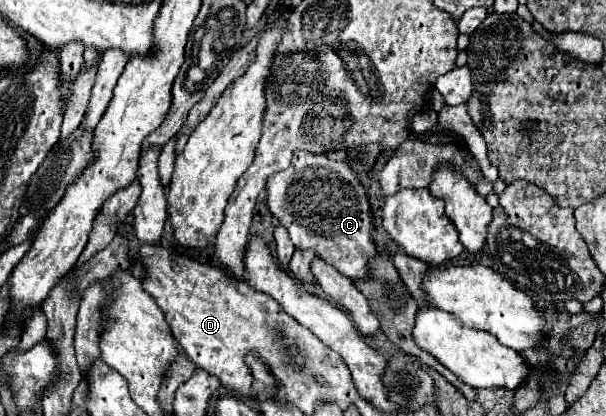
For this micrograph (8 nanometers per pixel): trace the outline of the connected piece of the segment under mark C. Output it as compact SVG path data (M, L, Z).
M295 153L289 169L279 171L267 179L267 207L281 221L281 225L289 231L291 241L297 249L311 249L319 259L333 265L339 273L349 279L369 279L371 269L369 263L377 255L375 239L373 239L373 219L371 207L367 199L367 191L357 179L357 175L349 169L347 163L333 161L327 155L311 155L311 153Z

